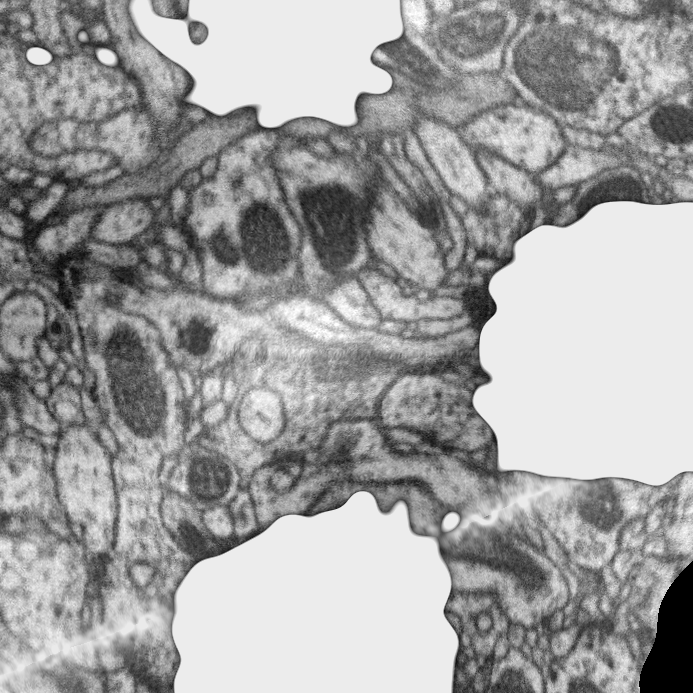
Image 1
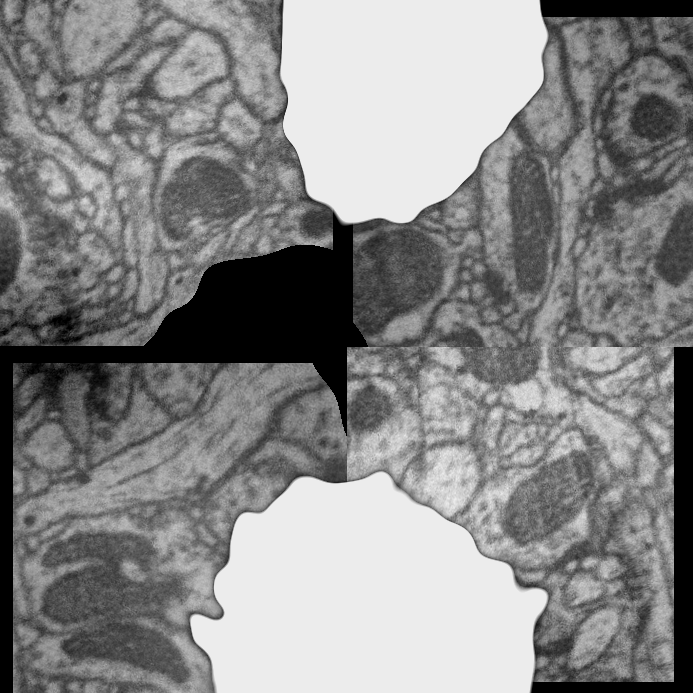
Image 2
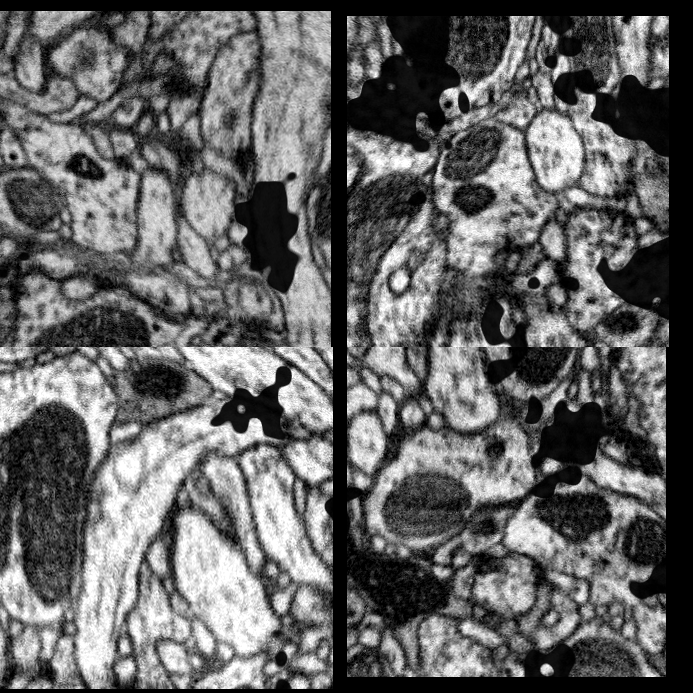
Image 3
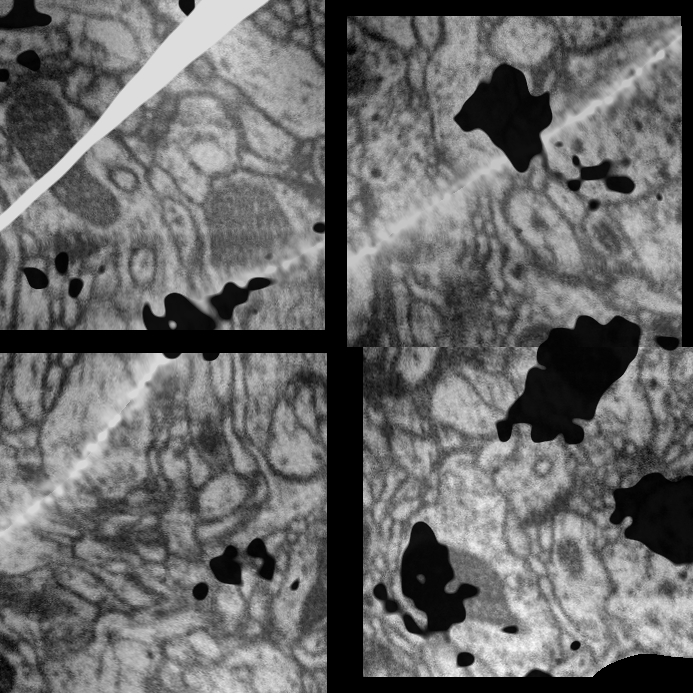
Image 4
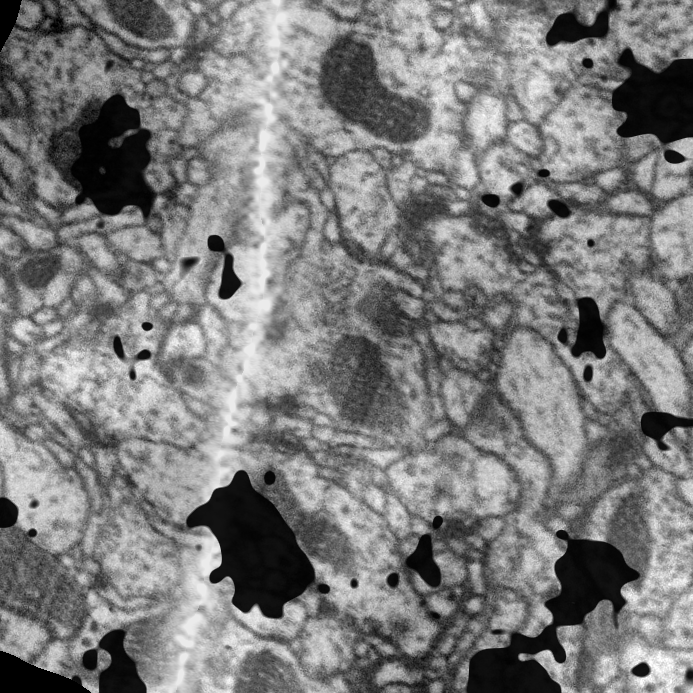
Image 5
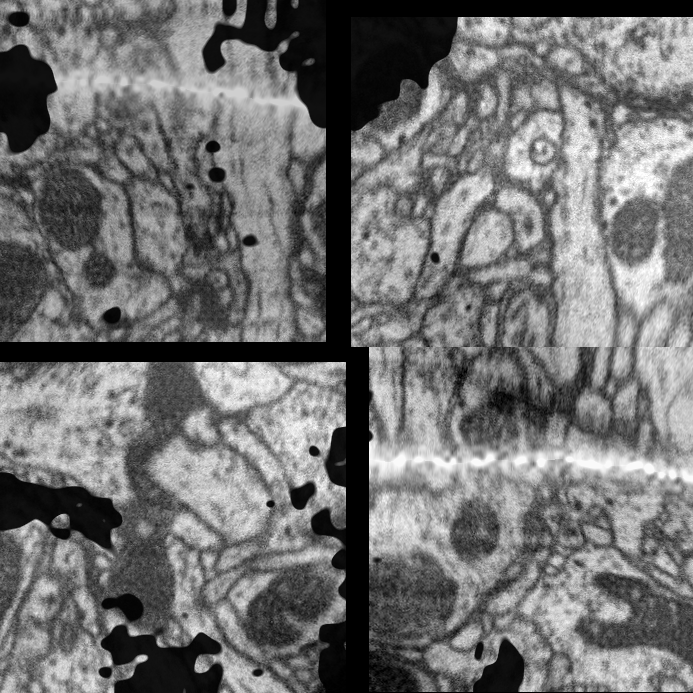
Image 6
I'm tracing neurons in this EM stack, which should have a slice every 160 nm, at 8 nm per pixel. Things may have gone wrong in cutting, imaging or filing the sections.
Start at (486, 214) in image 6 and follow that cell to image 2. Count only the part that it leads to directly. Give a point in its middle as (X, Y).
(49, 446)

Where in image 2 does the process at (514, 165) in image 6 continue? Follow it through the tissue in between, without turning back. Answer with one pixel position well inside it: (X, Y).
(144, 419)

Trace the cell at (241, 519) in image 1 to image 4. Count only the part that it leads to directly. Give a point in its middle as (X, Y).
(244, 465)

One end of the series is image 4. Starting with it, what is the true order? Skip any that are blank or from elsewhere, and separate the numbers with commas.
4, 5, 1, 2, 3, 6

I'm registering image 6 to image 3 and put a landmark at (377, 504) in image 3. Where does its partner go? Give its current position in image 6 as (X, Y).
(316, 216)

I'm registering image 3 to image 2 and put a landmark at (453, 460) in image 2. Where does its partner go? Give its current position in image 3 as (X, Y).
(537, 117)

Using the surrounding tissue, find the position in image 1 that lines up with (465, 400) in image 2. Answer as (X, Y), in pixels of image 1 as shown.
(26, 453)

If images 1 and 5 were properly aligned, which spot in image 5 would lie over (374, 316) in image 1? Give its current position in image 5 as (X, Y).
(442, 335)

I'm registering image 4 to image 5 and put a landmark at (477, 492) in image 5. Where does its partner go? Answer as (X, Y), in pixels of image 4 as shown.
(199, 123)

